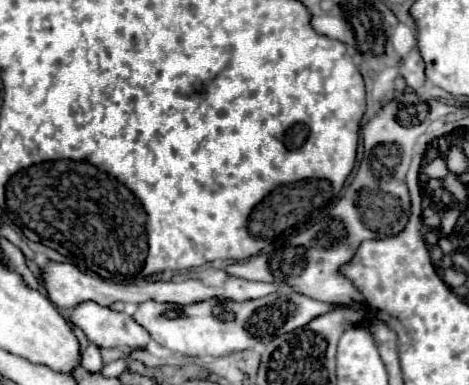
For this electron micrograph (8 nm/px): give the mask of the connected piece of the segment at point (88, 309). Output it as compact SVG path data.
M81 302L71 310L69 320L79 326L91 344L99 348L131 346L145 348L149 332L139 326L129 314L115 312L97 302Z

